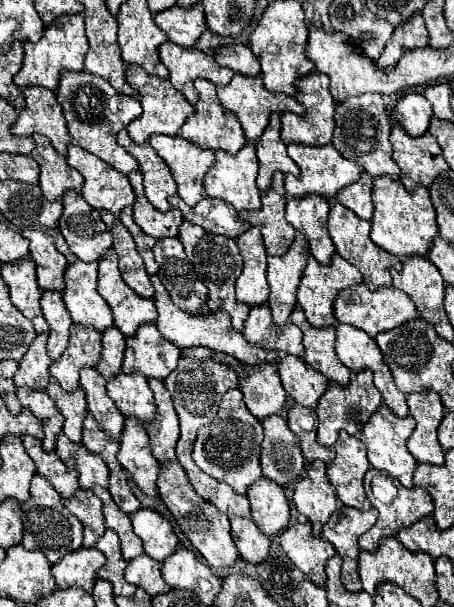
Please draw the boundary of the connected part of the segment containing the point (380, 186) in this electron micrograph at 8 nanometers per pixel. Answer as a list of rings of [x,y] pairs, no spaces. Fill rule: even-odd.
[[[382,175],[374,179],[374,189],[372,189],[372,203],[374,203],[374,213],[372,213],[372,233],[370,239],[386,249],[388,253],[396,257],[408,257],[408,255],[426,255],[430,249],[432,239],[438,235],[438,225],[436,225],[436,211],[430,201],[430,193],[426,187],[418,185],[414,193],[406,191],[400,181],[392,181],[390,177]]]

